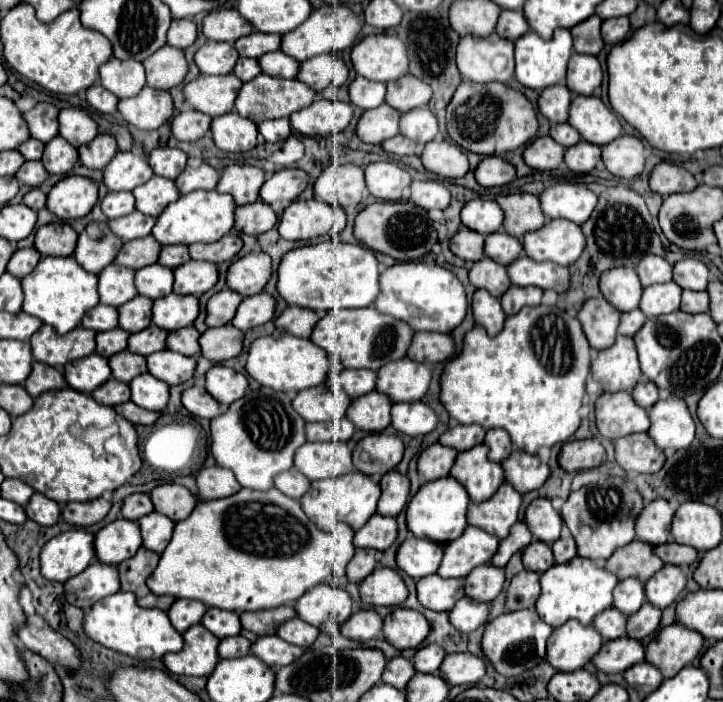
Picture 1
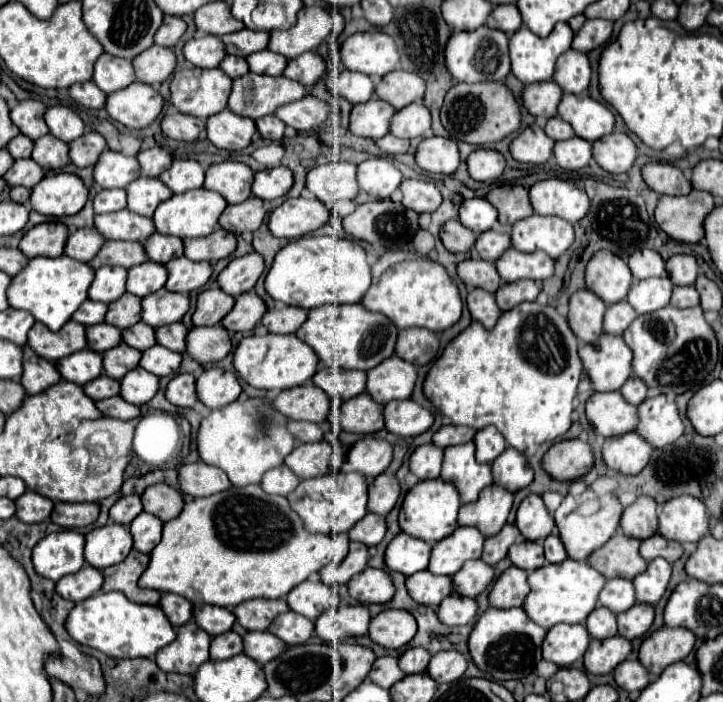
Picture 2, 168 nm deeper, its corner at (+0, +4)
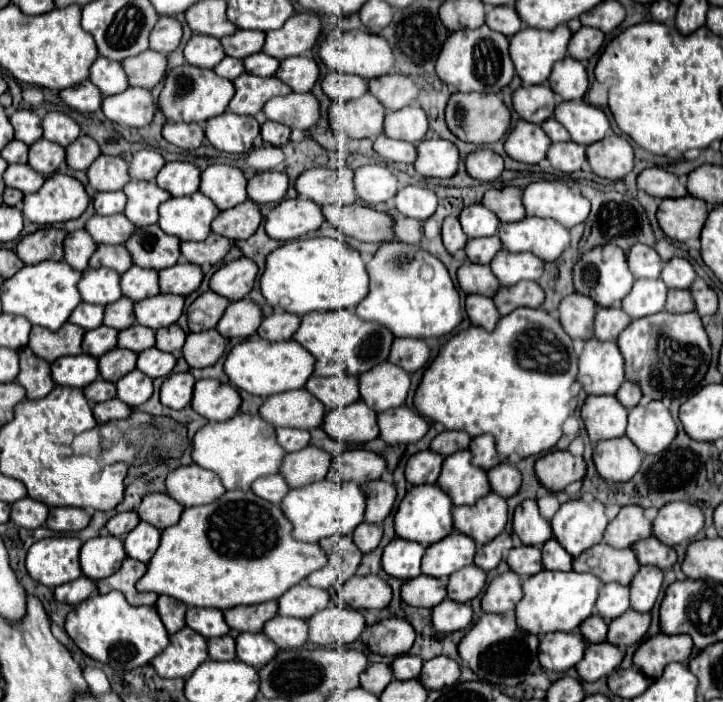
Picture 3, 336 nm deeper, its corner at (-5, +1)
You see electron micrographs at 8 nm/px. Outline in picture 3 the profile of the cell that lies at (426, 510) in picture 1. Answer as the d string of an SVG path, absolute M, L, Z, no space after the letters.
M436 484L412 486L394 514L394 530L398 538L430 546L452 532L452 500Z

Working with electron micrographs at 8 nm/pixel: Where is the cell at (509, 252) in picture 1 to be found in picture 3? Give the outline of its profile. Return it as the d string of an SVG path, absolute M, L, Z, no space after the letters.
M490 236L490 238L472 238L466 242L466 256L470 262L476 264L490 264L490 260L494 258L494 254L502 248L502 242L498 236Z

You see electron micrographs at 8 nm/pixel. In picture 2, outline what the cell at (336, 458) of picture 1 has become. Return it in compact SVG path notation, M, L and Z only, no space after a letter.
M327 441L317 443L301 443L285 457L285 465L301 479L319 477L329 473L331 445Z

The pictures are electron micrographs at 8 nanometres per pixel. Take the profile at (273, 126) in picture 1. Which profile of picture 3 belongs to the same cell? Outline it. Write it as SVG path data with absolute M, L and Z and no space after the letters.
M266 120L262 124L260 134L262 134L262 140L264 142L268 142L268 144L272 144L276 148L288 144L288 140L290 140L290 128L288 126L282 126L278 122L270 122L270 120Z

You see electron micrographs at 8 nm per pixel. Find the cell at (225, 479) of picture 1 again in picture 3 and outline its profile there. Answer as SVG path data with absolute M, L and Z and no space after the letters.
M196 464L172 470L166 478L166 488L168 496L178 500L178 504L182 504L184 508L210 504L226 492L214 472Z

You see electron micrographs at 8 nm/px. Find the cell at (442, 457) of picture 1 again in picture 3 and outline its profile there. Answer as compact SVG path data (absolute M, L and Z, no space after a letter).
M422 450L416 452L414 456L408 458L406 464L406 482L408 484L436 484L440 470L442 470L444 456L432 452L432 450Z

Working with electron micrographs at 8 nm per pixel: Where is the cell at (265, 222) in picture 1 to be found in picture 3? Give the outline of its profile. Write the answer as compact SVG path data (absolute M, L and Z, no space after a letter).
M246 200L244 204L222 210L212 220L212 232L226 236L230 240L244 240L256 232L260 222L262 222L262 214L258 204L254 204L252 200Z

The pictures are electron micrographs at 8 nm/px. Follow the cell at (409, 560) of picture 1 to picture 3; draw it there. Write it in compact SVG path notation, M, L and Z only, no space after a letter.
M394 538L382 554L382 570L394 578L410 580L420 576L420 560L424 556L424 546L418 542Z

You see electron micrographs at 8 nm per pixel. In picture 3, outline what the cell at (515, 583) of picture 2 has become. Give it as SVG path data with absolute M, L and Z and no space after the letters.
M508 570L508 572L496 576L488 584L488 588L482 596L482 610L492 612L492 614L506 614L506 612L514 610L514 606L520 598L522 598L520 576Z

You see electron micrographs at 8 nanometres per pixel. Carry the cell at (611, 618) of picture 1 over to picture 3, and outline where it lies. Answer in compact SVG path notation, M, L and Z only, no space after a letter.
M590 616L590 620L584 620L578 626L578 632L582 632L582 638L590 644L598 644L606 640L606 632L608 632L608 624L600 618L600 616Z

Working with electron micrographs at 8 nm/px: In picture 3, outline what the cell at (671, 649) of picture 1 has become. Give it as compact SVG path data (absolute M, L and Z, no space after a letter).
M662 634L646 638L634 652L634 666L650 680L662 676L662 670L670 662L686 662L692 654L692 638L688 634Z

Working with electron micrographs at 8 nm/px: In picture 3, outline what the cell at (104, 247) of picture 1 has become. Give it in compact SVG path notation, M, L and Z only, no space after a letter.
M86 230L68 232L64 238L64 262L74 270L84 272L88 268L88 260L96 250L96 242L88 236Z

